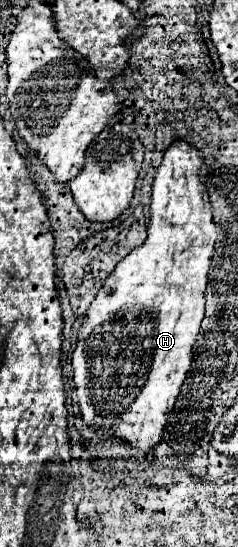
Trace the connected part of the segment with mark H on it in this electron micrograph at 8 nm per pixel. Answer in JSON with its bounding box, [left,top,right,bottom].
[72,142,216,454]

